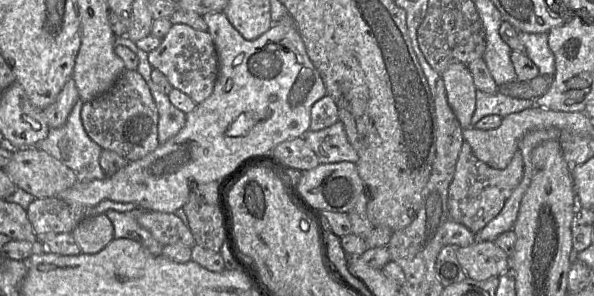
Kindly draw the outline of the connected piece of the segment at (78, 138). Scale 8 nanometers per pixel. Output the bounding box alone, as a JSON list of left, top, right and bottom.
[32,99,104,182]

